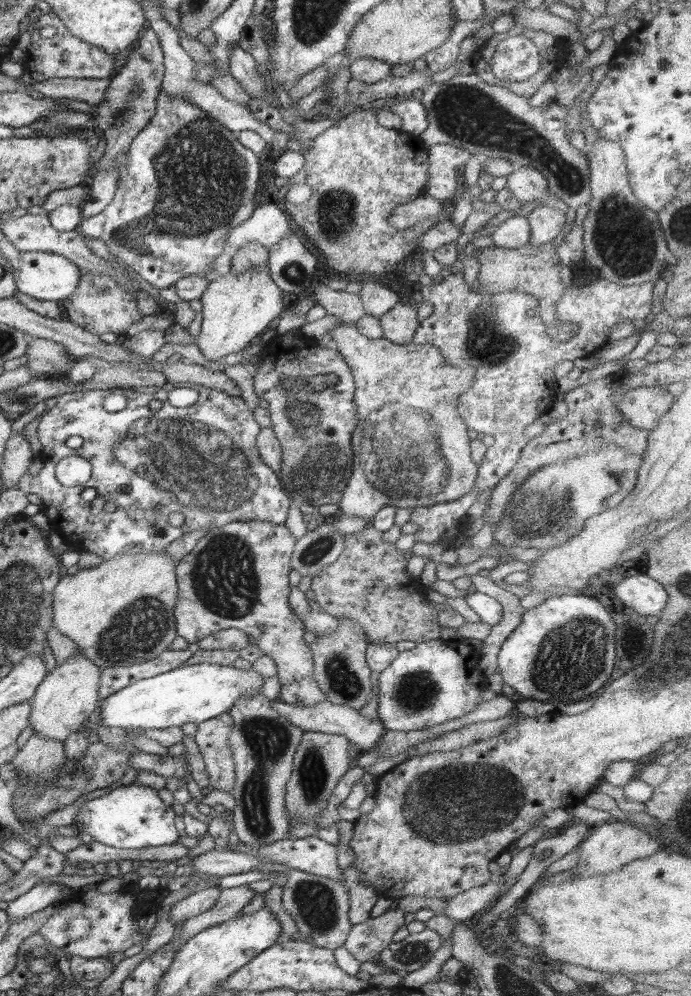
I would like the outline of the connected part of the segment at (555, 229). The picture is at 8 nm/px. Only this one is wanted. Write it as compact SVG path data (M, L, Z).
M538 204L538 207L527 215L531 228L528 243L532 246L540 246L553 241L565 226L564 216L564 212L553 206Z

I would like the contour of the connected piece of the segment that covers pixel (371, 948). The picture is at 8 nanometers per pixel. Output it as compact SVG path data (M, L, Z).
M403 907L389 911L389 909L380 916L370 917L368 920L360 924L353 925L347 934L347 939L344 946L349 952L361 963L375 961L377 956L388 948L392 942L392 936L401 927L404 926L404 909Z

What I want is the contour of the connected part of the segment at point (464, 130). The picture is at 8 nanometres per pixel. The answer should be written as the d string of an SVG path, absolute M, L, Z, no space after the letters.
M456 74L444 83L434 82L424 90L421 102L426 107L429 122L428 128L418 136L424 145L451 144L481 158L502 158L518 166L534 168L546 176L549 192L570 208L588 204L591 197L590 165L587 156L568 142L565 133L567 109L564 105L532 106L525 97L490 85L476 74Z

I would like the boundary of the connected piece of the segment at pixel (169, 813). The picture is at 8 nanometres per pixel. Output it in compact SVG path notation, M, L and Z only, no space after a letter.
M133 783L88 800L77 810L76 828L81 833L90 834L94 841L114 848L138 850L176 843L182 833L174 825L174 809L158 797L157 791L155 788Z

